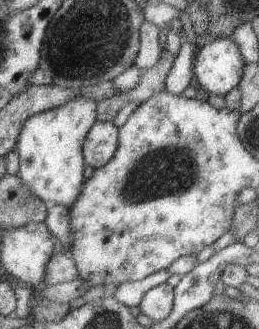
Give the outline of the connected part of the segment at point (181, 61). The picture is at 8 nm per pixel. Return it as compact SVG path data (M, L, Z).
M183 30L177 35L180 47L178 53L174 55L174 62L171 64L171 69L169 69L169 73L164 79L164 91L171 95L179 96L181 91L191 83L191 77L194 74L191 58L198 44L189 43Z

